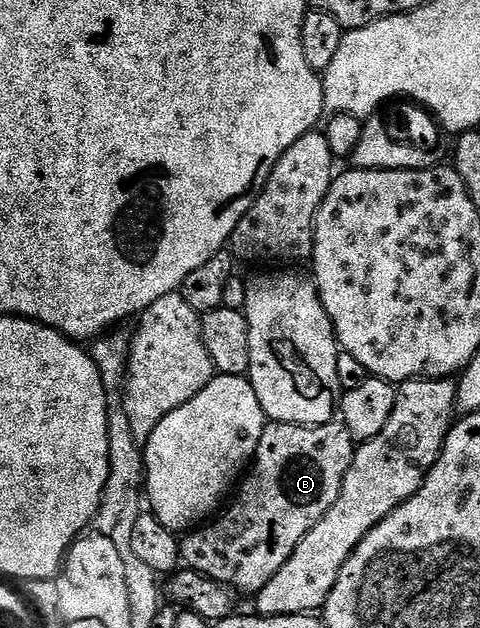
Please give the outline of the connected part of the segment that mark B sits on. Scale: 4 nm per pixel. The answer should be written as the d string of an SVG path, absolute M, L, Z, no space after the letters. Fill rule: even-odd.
M341 422L317 426L267 423L254 451L253 461L244 479L237 485L238 497L229 501L230 509L226 513L223 511L217 518L195 527L181 537L181 563L187 569L198 572L216 583L229 586L238 594L256 594L264 590L264 586L272 582L280 566L288 562L296 546L300 546L302 539L314 529L316 522L320 522L320 518L328 514L332 502L336 502L340 486L344 482L344 474L348 474L348 466L355 451L356 441Z

